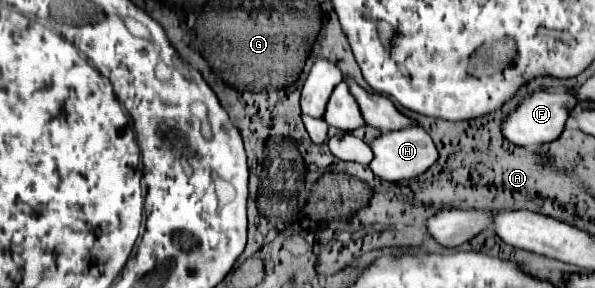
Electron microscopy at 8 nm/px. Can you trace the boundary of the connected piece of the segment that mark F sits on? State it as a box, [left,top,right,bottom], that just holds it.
[500,91,578,149]

